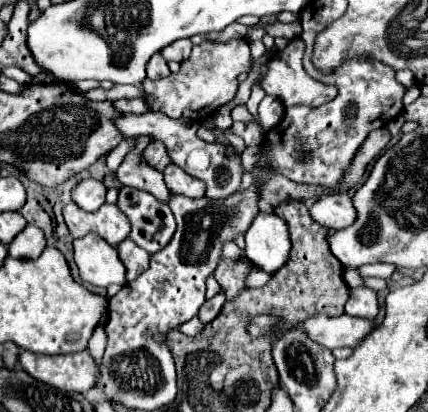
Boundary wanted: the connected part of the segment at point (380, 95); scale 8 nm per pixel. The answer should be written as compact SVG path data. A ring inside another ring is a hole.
M367 56L349 58L331 74L319 72L315 66L305 66L305 70L317 80L337 86L339 94L319 108L303 105L287 108L281 124L267 132L267 140L271 142L269 158L279 174L301 184L321 184L335 188L343 168L351 162L367 134L401 114L405 86L395 80L395 70L391 66L369 60L371 58ZM301 154L307 154L307 158L301 160Z

